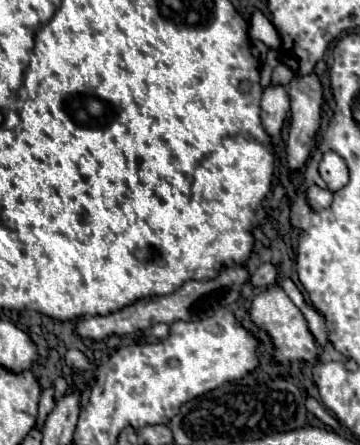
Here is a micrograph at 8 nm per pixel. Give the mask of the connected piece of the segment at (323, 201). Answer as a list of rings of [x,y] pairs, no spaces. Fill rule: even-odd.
[[[317,186],[309,188],[309,204],[311,204],[313,208],[317,208],[317,210],[327,208],[327,206],[331,204],[331,200],[333,200],[333,194],[331,194],[329,190],[321,190],[321,188],[317,188]]]

